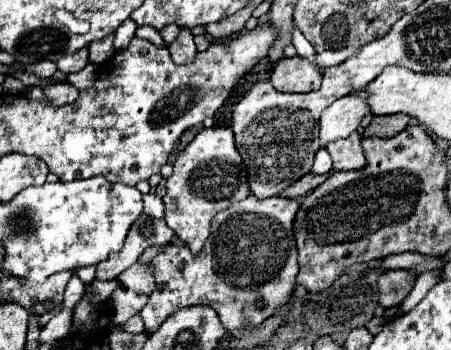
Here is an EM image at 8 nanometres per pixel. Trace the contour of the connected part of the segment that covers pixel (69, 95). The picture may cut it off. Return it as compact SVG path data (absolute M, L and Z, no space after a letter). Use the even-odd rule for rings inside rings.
M63 81L63 83L51 83L43 91L51 99L51 105L57 105L57 107L65 105L69 101L75 101L77 95L79 95L79 91L71 83L67 83L67 81Z

